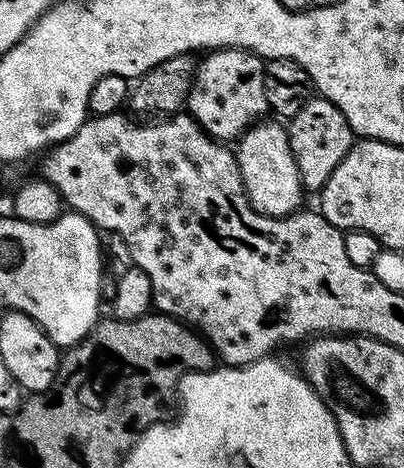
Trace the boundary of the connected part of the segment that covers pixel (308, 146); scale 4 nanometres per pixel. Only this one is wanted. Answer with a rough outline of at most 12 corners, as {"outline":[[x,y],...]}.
{"outline":[[314,96],[288,122],[306,190],[355,144],[343,111]]}

